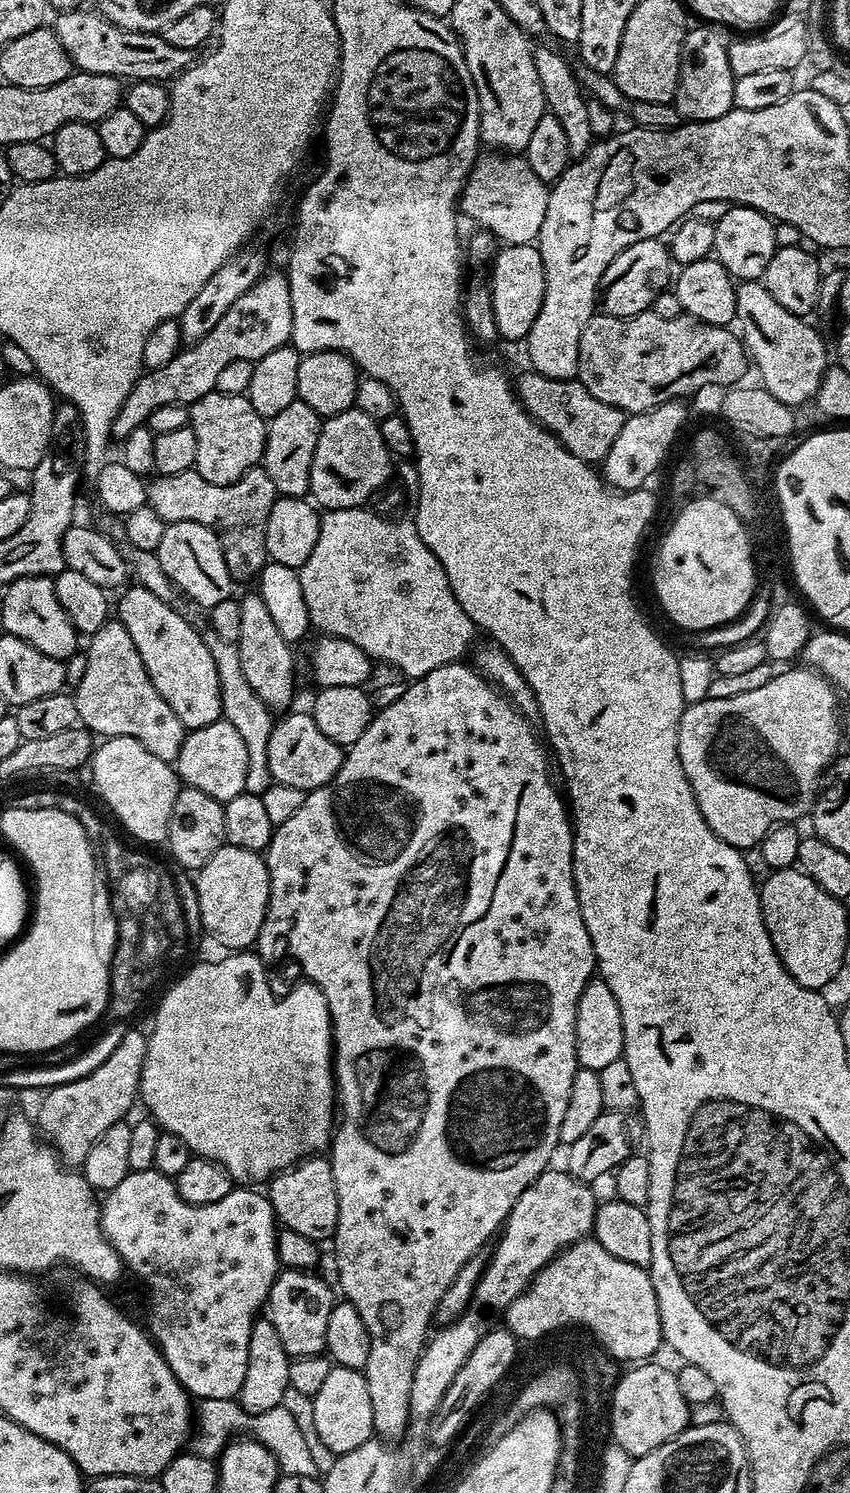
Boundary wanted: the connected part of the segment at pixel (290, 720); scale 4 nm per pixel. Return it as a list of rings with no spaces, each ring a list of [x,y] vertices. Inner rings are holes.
[[[292,710],[277,719],[269,738],[269,768],[275,783],[282,786],[298,786],[306,794],[314,788],[328,784],[338,774],[346,755],[341,745],[330,742],[307,711]],[[288,716],[288,717],[287,717]]]

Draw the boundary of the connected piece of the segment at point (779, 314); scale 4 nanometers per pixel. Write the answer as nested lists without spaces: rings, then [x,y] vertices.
[[[745,280],[737,285],[736,320],[751,363],[764,379],[761,380],[763,388],[774,394],[774,398],[793,406],[807,400],[809,403],[819,391],[824,373],[830,367],[830,348],[824,345],[819,330],[811,328],[805,317],[786,310],[757,280]]]

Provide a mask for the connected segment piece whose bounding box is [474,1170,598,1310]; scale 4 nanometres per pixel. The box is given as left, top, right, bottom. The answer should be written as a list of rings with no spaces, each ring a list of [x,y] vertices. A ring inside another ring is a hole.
[[[545,1170],[534,1183],[527,1188],[516,1200],[512,1212],[508,1219],[504,1221],[502,1231],[495,1241],[496,1249],[492,1252],[492,1257],[487,1257],[484,1265],[484,1272],[480,1280],[476,1283],[476,1295],[474,1297],[475,1307],[480,1308],[500,1308],[507,1309],[509,1304],[516,1301],[517,1298],[528,1289],[533,1278],[546,1267],[546,1265],[564,1249],[572,1244],[585,1239],[592,1232],[592,1227],[596,1221],[596,1209],[598,1199],[591,1192],[589,1185],[581,1180],[576,1180],[568,1175],[567,1171],[552,1172]]]

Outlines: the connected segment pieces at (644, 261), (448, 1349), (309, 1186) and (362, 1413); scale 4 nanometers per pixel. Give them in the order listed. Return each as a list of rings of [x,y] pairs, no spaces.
[[[663,239],[634,242],[634,246],[626,246],[626,250],[606,266],[606,274],[600,279],[599,311],[606,316],[637,316],[639,312],[647,312],[655,305],[660,293],[669,287],[673,276],[672,253]]]
[[[469,1310],[459,1320],[454,1320],[439,1330],[441,1332],[437,1336],[435,1333],[427,1341],[424,1351],[420,1353],[420,1360],[416,1364],[410,1406],[412,1415],[417,1421],[428,1419],[431,1421],[440,1412],[440,1403],[450,1382],[454,1382],[454,1374],[458,1374],[458,1370],[462,1370],[462,1362],[466,1362],[466,1358],[470,1358],[470,1350],[474,1350],[474,1346],[478,1346],[480,1337],[486,1331],[486,1325],[480,1321],[480,1316],[475,1310]]]
[[[317,1154],[307,1160],[301,1160],[287,1172],[280,1172],[279,1175],[272,1177],[267,1185],[266,1195],[276,1212],[277,1221],[283,1227],[298,1230],[298,1234],[306,1234],[306,1238],[317,1242],[331,1241],[335,1237],[338,1198],[331,1159]]]
[[[333,1366],[330,1374],[322,1382],[318,1394],[311,1397],[312,1428],[316,1431],[315,1439],[325,1444],[332,1454],[341,1456],[350,1450],[358,1450],[358,1446],[373,1439],[372,1423],[374,1410],[370,1406],[370,1386],[366,1386],[366,1378],[359,1368],[342,1368]]]

